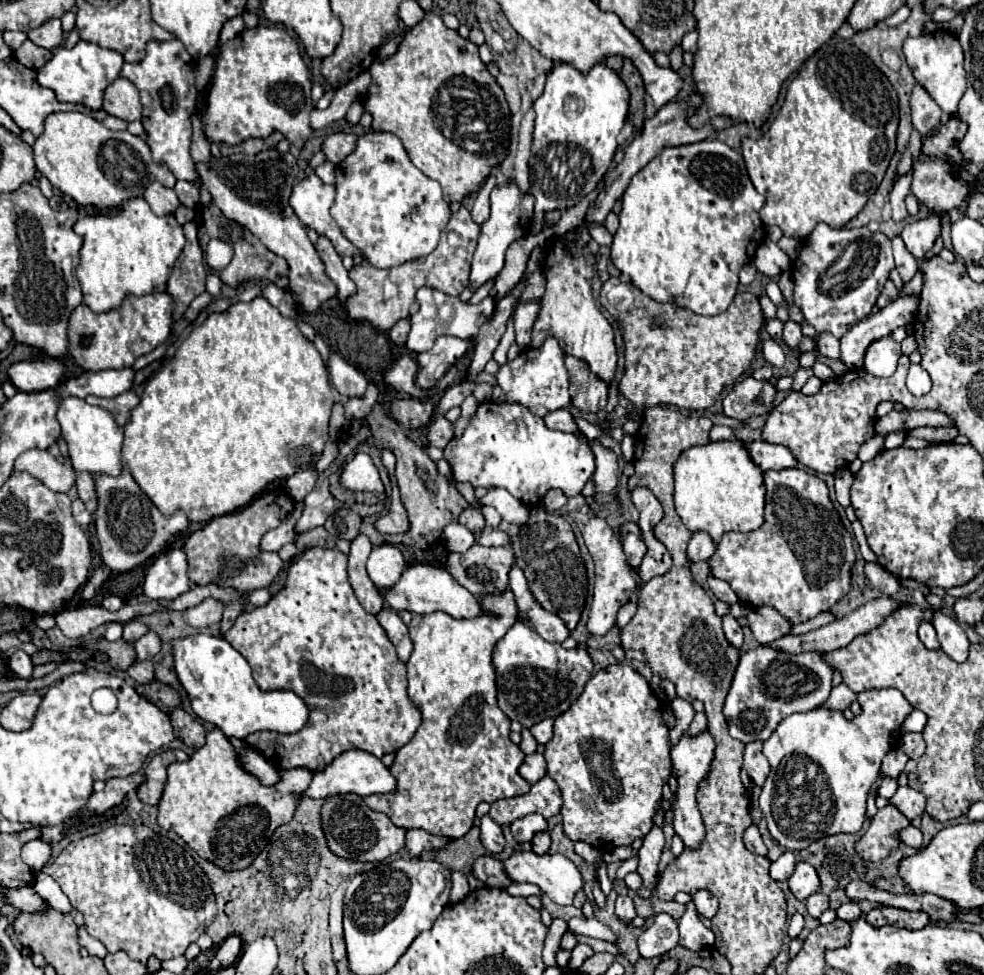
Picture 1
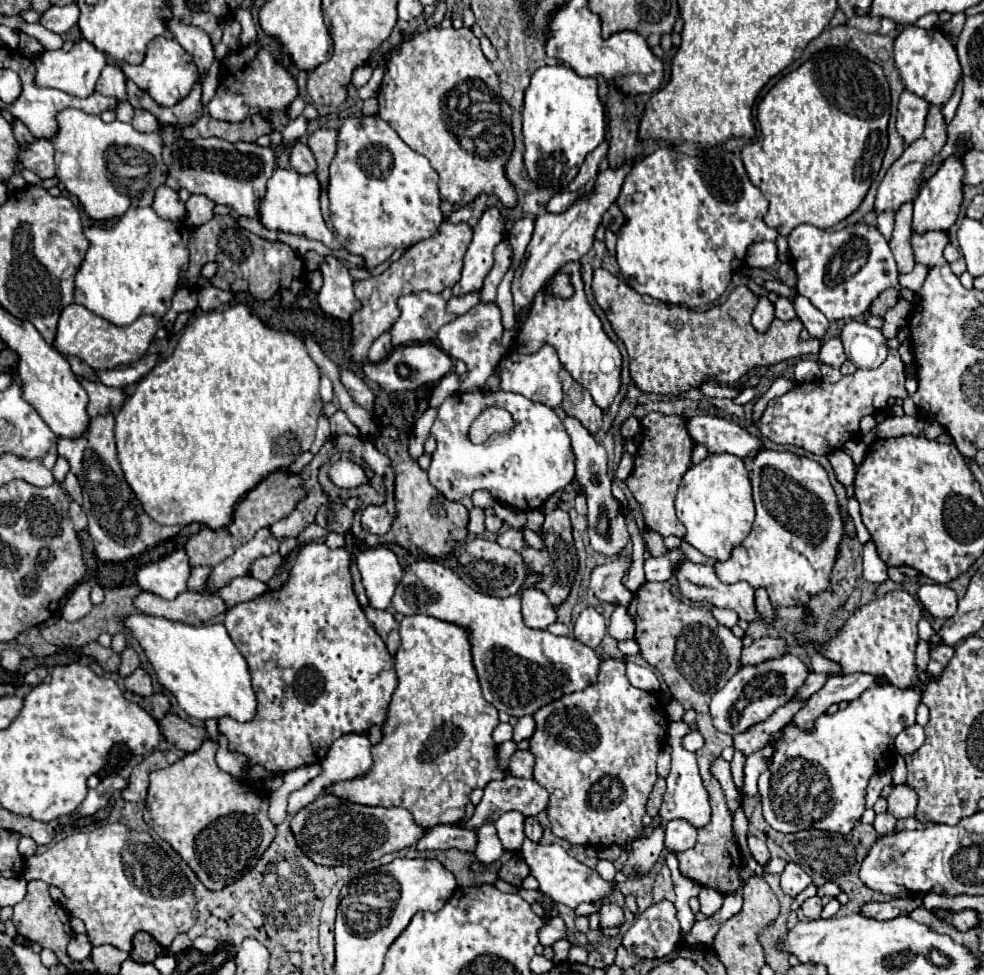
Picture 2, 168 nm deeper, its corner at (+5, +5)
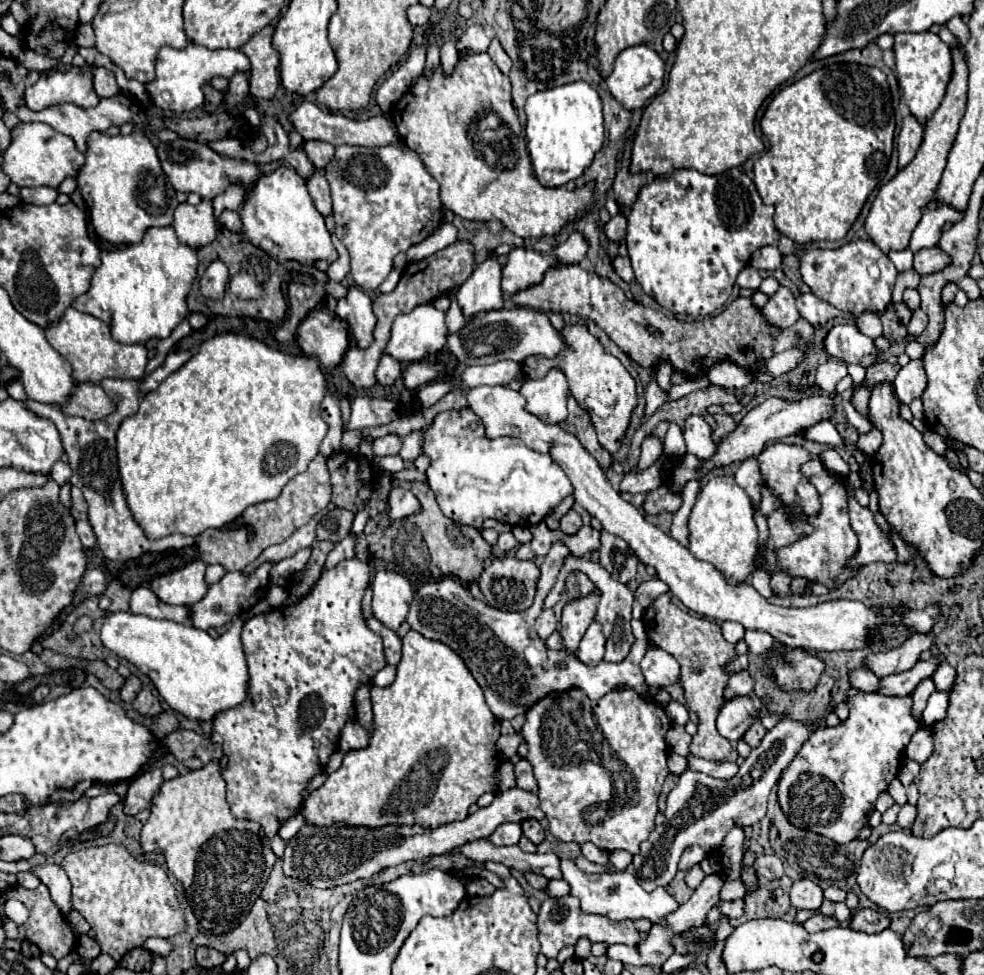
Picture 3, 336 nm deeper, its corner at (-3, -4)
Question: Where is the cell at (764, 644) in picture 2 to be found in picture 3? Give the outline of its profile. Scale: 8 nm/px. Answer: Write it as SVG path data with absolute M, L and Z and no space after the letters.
M741 670L741 672L733 674L727 682L727 688L725 688L725 700L753 692L753 684L755 684L755 678L751 676L749 670Z

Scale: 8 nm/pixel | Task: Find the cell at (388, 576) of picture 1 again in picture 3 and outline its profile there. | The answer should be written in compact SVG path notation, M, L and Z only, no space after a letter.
M381 570L373 578L373 616L387 628L397 630L407 616L413 600L413 588L407 578L397 572Z

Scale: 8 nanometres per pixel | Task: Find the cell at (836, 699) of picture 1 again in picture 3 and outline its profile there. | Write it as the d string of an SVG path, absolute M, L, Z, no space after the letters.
M755 722L755 724L745 732L743 740L745 740L751 748L757 748L757 744L761 744L761 740L763 740L765 732L767 732L767 728L765 728L761 722Z

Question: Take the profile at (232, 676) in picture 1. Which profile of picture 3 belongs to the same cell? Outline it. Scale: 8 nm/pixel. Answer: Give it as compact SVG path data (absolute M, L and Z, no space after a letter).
M131 612L111 614L101 628L101 640L111 652L133 662L137 668L141 668L141 672L145 672L153 680L155 688L173 710L197 722L213 720L217 714L227 712L229 708L235 708L237 704L243 704L249 698L249 670L247 670L239 634L241 634L241 626L237 622L221 636L211 638L205 630L193 628L191 624L177 624L171 620L153 620L153 618L137 616Z

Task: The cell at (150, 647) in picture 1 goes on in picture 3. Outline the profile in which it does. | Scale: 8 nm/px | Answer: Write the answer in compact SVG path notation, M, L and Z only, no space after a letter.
M131 674L131 676L125 680L125 686L121 688L121 700L123 700L123 702L133 702L135 696L139 694L139 690L141 690L141 682L139 682L139 678L137 678L135 674Z

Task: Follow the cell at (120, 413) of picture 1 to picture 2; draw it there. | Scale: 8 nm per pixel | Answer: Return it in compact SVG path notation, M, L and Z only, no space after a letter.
M81 379L81 385L89 395L89 405L87 405L89 417L97 417L97 415L105 415L109 411L115 411L125 401L125 395L121 389L107 387L103 383L93 383L89 379Z

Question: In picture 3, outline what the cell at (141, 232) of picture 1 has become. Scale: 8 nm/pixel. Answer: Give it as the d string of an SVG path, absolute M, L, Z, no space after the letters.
M165 226L165 228L147 228L147 232L145 232L145 236L143 236L143 240L141 240L139 244L129 244L129 246L125 246L125 248L103 250L103 252L101 252L101 266L99 266L99 268L95 270L95 274L93 274L91 288L89 288L83 296L79 296L79 298L73 302L73 308L79 310L79 312L91 314L91 316L103 320L103 322L111 328L111 336L113 336L117 342L123 342L123 344L147 342L149 338L167 338L167 336L173 332L173 328L189 316L189 310L187 310L187 302L185 302L185 298L187 298L187 294L189 294L189 290L191 290L191 284L193 284L195 276L197 276L197 250L191 248L191 246L187 246L187 244L181 244L179 238L177 238L177 234L175 234L175 230L173 230L171 226Z

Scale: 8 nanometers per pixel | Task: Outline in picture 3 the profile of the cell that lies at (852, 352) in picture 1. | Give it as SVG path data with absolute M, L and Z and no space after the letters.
M829 358L825 364L821 364L817 368L817 386L825 392L833 392L835 390L835 384L847 376L847 364L843 360L837 360L837 358Z

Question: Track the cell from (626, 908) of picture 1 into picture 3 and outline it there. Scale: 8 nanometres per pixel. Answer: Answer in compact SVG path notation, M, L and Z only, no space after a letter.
M563 896L563 898L547 898L541 902L541 912L539 912L539 942L541 942L541 954L547 958L555 958L563 946L577 944L579 938L587 936L591 942L605 942L605 944L627 944L635 946L639 942L639 932L635 930L631 920L621 920L613 922L607 916L597 916L597 914L583 914L579 908L579 900L573 896Z

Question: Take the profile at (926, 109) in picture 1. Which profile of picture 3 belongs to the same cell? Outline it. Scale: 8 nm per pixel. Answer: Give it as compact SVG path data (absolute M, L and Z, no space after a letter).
M905 116L899 140L897 140L897 150L899 150L899 168L905 168L913 156L917 154L917 148L921 146L923 140L923 124L913 116Z

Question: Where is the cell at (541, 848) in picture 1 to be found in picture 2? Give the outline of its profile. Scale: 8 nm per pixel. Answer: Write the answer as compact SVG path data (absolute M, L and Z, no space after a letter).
M527 817L527 819L525 819L525 835L527 835L531 841L535 841L535 843L541 839L543 829L541 829L541 825L537 823L535 817Z

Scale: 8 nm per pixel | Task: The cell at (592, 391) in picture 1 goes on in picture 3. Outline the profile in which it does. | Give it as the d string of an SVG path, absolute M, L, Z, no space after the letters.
M569 396L569 416L565 420L565 426L573 436L579 438L579 442L597 458L597 462L603 468L611 464L611 454L605 452L605 448L601 448L593 422L589 420L589 412L585 412L585 408L581 408L581 404L573 400L573 396Z

